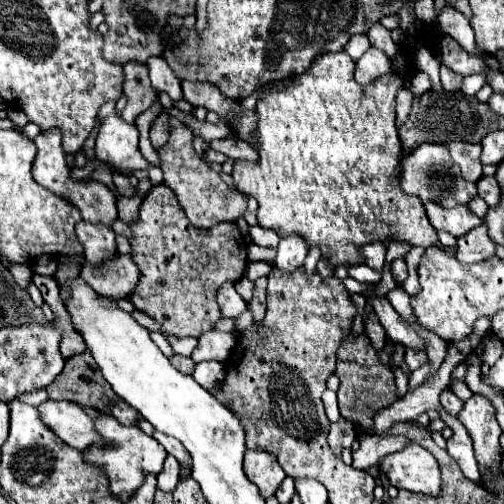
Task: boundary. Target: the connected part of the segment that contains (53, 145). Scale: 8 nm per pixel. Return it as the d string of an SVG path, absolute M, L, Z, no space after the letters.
M50 129L50 131L42 131L36 139L34 139L36 147L38 147L38 155L32 167L32 175L34 179L46 187L48 191L68 199L72 205L76 205L82 213L82 219L90 221L90 223L106 223L112 225L112 221L118 217L116 213L116 195L114 191L110 191L110 187L106 187L104 183L98 181L78 181L72 177L72 167L66 161L66 153L62 149L62 131L60 129Z

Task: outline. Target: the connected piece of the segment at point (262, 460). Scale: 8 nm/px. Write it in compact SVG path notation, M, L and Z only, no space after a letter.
M260 449L246 451L244 471L248 473L248 479L260 489L264 499L272 497L276 493L276 489L280 487L282 479L286 477L276 455L268 453L268 451L260 451Z

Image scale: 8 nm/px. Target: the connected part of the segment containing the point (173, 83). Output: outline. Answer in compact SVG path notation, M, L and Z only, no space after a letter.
M152 57L148 61L150 69L150 81L156 91L166 91L174 101L182 99L182 87L180 79L174 75L174 71L168 67L168 63L162 57Z

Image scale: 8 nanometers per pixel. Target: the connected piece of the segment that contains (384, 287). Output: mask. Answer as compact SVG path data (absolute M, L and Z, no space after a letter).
M385 263L381 280L375 287L375 293L378 296L385 296L388 291L394 289L397 286L396 281L390 272L390 264Z

